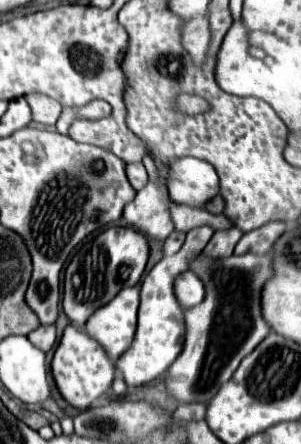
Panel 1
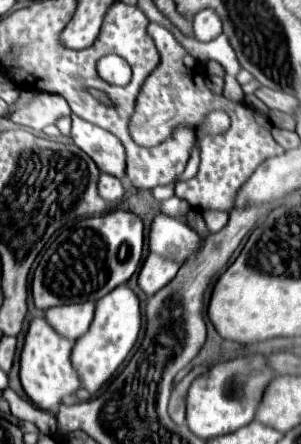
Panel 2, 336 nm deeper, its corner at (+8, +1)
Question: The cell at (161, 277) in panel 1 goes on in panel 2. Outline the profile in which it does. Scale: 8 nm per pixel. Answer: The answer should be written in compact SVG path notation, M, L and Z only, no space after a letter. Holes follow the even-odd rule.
M126 284L114 288L108 296L96 302L96 316L92 328L74 344L72 350L72 364L76 364L76 370L80 372L80 378L84 380L84 388L88 392L96 394L114 376L114 372L132 352L140 336L140 328L142 328L140 300L134 294L134 290L130 290Z

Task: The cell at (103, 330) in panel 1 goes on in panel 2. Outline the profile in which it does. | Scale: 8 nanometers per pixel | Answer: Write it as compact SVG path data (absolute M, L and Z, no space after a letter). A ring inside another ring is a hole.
M84 302L84 304L70 304L60 308L50 308L46 314L48 324L56 328L62 336L76 342L80 336L84 336L94 320L96 302Z

